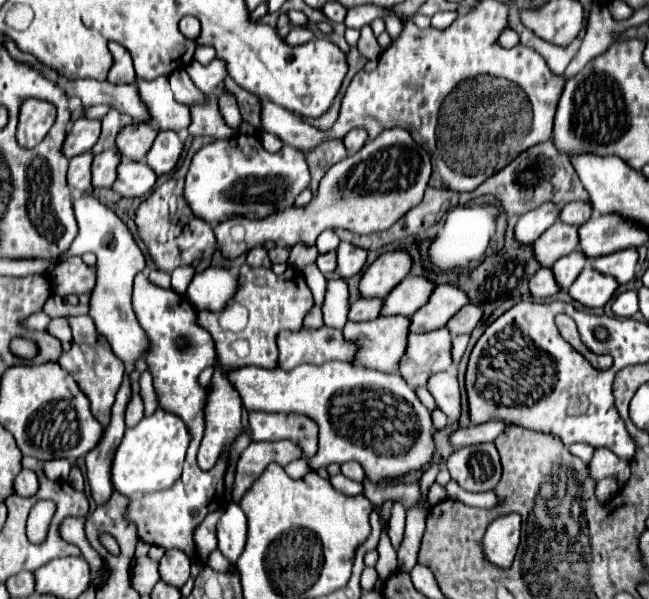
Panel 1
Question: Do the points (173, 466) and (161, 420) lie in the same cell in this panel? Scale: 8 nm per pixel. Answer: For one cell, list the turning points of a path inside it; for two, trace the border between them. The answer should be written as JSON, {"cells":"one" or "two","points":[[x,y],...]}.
{"cells":"one","points":[[151,469]]}

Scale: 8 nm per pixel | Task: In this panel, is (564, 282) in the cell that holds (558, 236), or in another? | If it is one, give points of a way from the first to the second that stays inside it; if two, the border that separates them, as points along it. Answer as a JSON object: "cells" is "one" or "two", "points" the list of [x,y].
{"cells":"two","points":[[552,268],[552,265],[560,257],[565,257],[578,250]]}

